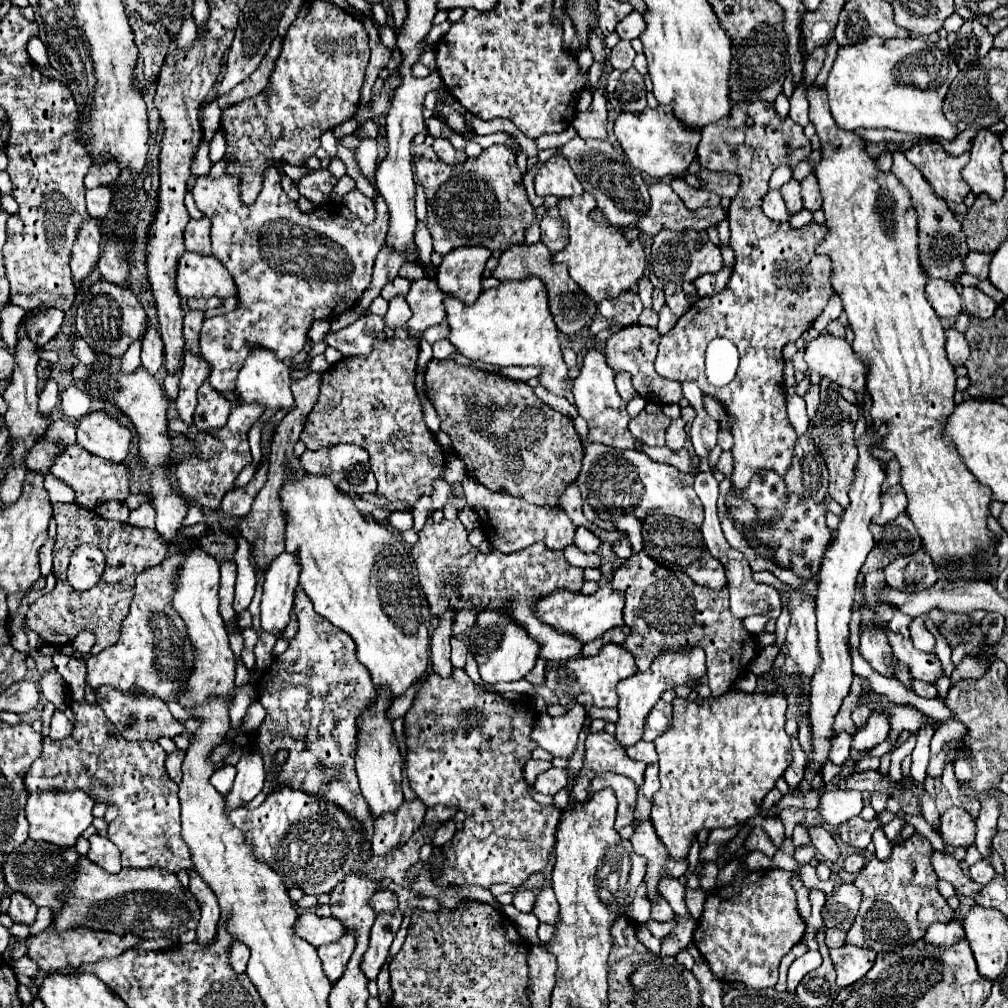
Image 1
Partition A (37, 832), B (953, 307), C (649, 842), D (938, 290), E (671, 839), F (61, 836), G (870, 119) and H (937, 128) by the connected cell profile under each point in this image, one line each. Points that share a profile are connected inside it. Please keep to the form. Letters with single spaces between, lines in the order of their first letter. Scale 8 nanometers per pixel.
A F
B D
C
E
G H

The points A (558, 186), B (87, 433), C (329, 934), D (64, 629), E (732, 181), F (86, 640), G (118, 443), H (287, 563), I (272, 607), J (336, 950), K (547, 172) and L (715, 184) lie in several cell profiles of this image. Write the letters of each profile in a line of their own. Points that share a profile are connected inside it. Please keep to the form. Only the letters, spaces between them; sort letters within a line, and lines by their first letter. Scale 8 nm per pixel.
A K
B G
C
D
E L
F
H I
J

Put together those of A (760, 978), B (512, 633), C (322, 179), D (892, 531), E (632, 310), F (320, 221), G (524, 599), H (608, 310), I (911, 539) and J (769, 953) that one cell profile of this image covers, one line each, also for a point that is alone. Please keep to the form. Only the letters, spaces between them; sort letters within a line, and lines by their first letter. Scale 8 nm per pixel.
A J
B
C
D I
E H
F
G

